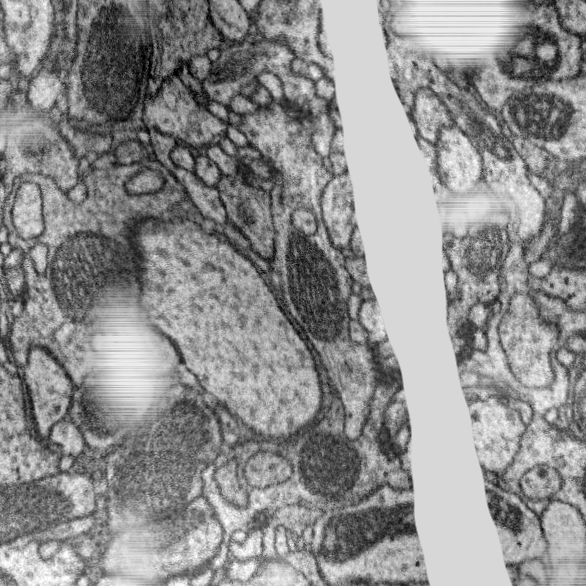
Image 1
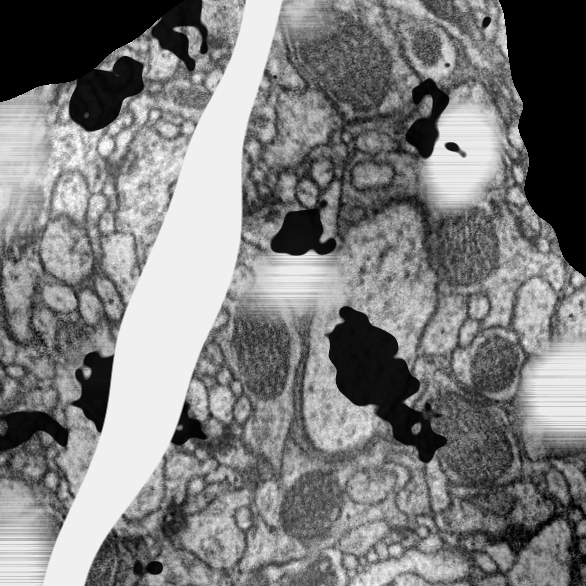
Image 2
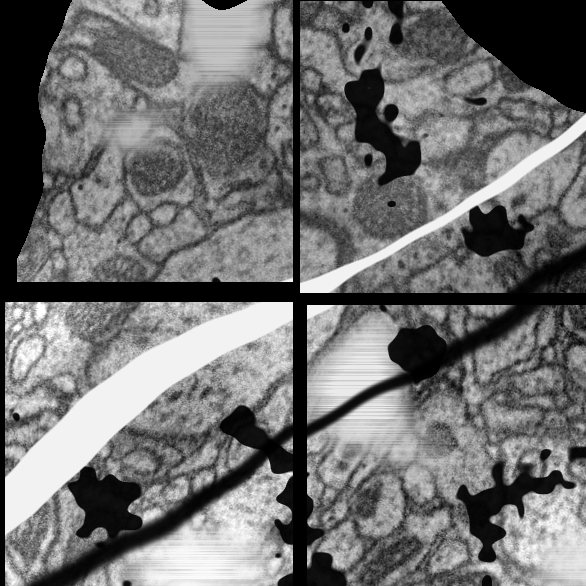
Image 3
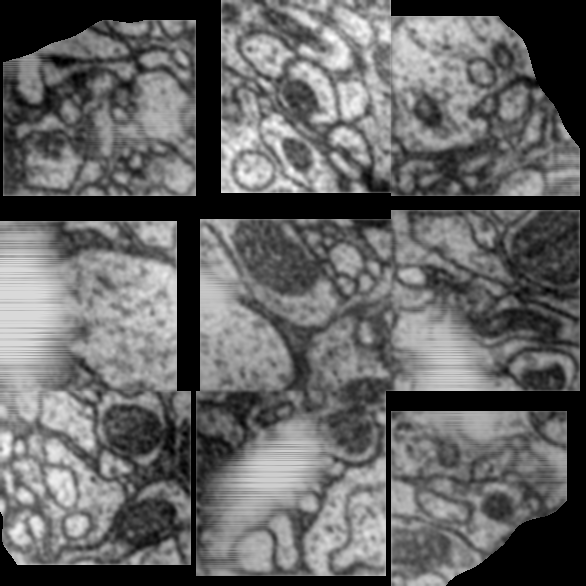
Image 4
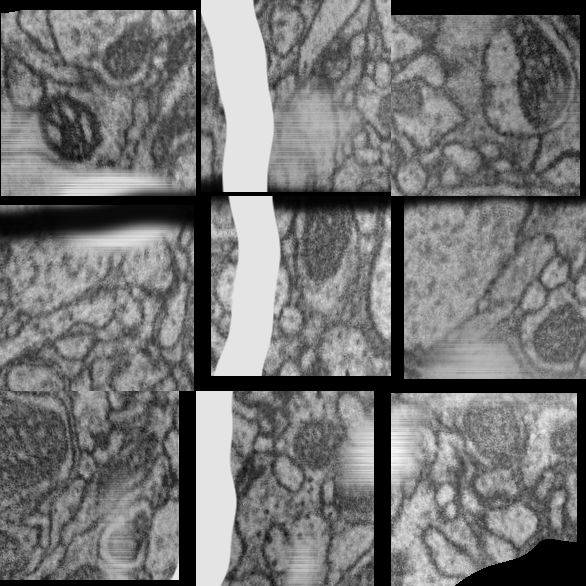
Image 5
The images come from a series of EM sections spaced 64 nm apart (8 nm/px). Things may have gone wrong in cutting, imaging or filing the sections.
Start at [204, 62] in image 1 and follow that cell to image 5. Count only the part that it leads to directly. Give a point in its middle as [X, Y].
[384, 73]

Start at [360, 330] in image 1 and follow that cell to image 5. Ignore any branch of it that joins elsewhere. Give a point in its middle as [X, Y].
[292, 320]

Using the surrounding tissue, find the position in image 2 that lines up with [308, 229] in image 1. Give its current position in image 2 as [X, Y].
[238, 293]

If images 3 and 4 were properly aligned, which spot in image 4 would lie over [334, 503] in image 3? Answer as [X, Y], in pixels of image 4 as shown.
[269, 98]

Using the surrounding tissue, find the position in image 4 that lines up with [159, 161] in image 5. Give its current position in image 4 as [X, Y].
[280, 22]

